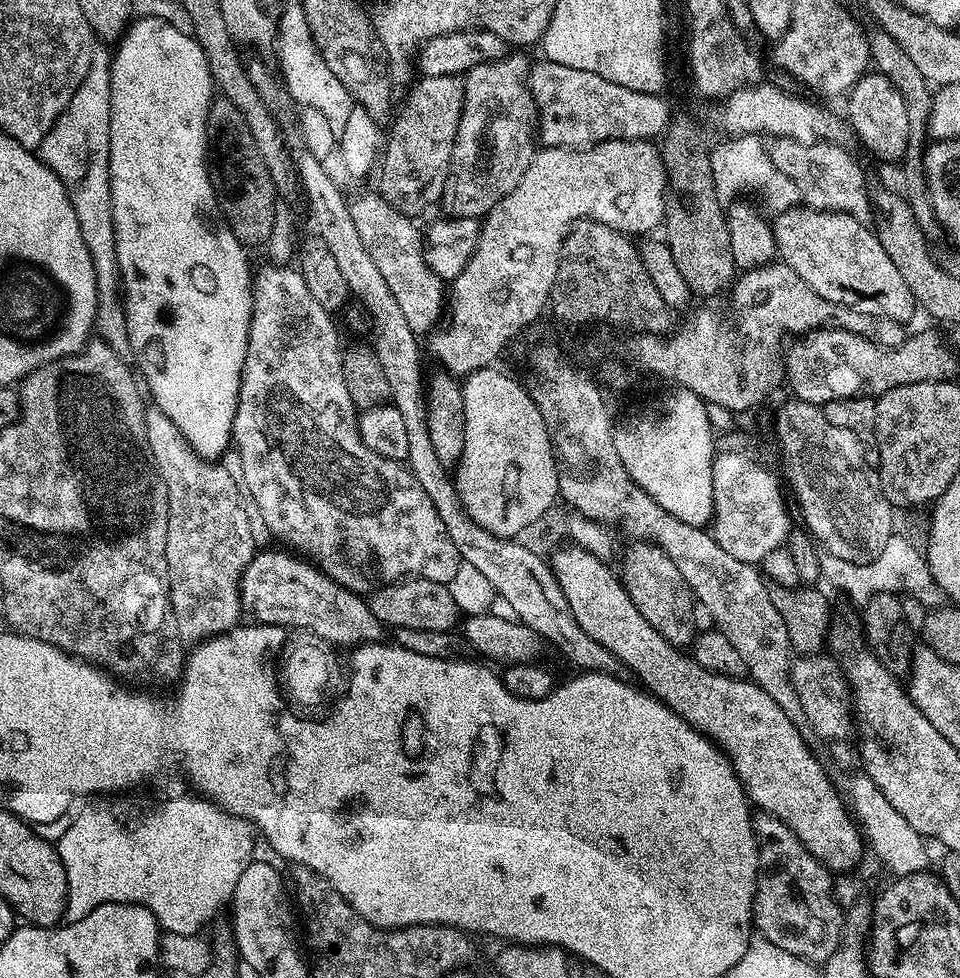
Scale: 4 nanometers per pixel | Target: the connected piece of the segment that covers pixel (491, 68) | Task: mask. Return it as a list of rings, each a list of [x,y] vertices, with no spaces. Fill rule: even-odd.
[[[509,54],[501,60],[474,66],[464,76],[464,105],[462,118],[458,122],[456,145],[452,155],[452,169],[444,187],[442,208],[449,217],[457,220],[475,220],[487,216],[489,210],[518,186],[526,166],[538,151],[538,113],[536,99],[528,87],[530,60],[524,56]]]

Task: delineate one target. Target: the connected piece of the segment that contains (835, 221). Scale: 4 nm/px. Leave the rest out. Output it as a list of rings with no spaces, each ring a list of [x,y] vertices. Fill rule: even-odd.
[[[807,206],[788,208],[775,218],[777,220],[773,219],[771,226],[779,259],[790,266],[806,282],[806,286],[814,290],[814,294],[821,295],[828,302],[870,314],[881,321],[893,320],[903,325],[907,325],[908,319],[918,312],[914,294],[910,294],[910,286],[906,286],[902,274],[898,274],[898,266],[890,262],[890,254],[886,254],[879,236],[865,221],[855,220],[853,216],[841,212],[820,212],[817,208]]]

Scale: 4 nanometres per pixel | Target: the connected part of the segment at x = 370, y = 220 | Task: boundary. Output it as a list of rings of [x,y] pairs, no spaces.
[[[375,191],[364,192],[355,201],[349,203],[350,218],[354,218],[354,227],[358,229],[358,238],[362,238],[362,246],[370,250],[370,258],[374,258],[374,263],[378,265],[378,271],[382,273],[382,278],[386,278],[386,286],[390,286],[394,298],[398,301],[398,306],[402,309],[402,314],[406,317],[406,322],[410,322],[410,330],[417,334],[428,334],[441,323],[446,312],[446,284],[441,280],[428,264],[426,259],[426,240],[415,228],[413,217],[403,216],[390,202],[386,202],[383,196]]]

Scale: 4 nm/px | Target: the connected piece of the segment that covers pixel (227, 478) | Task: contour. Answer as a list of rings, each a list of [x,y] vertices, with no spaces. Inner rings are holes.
[[[149,407],[144,417],[146,442],[150,442],[150,450],[156,459],[160,477],[164,480],[168,499],[166,566],[170,578],[170,602],[174,606],[174,622],[178,622],[178,634],[185,645],[195,646],[209,640],[211,636],[229,632],[241,623],[240,575],[258,551],[256,536],[252,533],[252,520],[248,517],[249,505],[237,477],[235,480],[223,468],[223,463],[199,456],[188,444],[182,430],[174,426],[174,422],[161,408]]]

